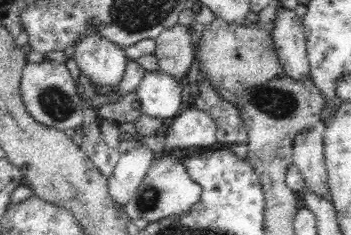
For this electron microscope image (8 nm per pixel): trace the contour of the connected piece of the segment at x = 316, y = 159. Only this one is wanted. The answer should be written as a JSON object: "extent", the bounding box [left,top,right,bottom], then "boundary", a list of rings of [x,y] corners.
{"extent":[293,126,331,202],"boundary":[[[320,126],[301,132],[294,139],[293,163],[302,173],[306,181],[305,192],[313,192],[323,202],[331,202],[330,185],[325,156],[323,155],[323,140]]]}

